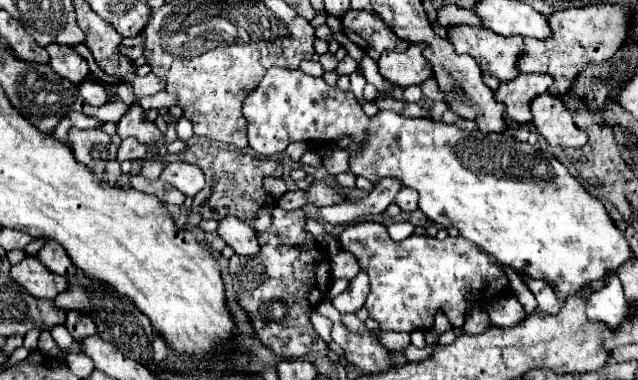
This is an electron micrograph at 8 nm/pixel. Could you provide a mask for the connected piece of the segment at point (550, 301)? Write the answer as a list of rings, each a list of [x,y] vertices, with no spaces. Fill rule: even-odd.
[[[521,275],[521,279],[525,281],[527,289],[535,295],[537,303],[539,303],[539,309],[553,315],[559,311],[561,307],[561,301],[557,301],[557,295],[553,291],[553,287],[547,283],[547,281],[541,281],[541,279],[533,279],[529,275]]]

